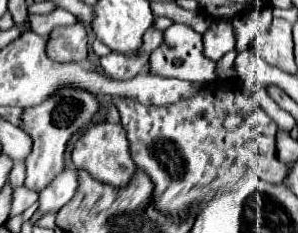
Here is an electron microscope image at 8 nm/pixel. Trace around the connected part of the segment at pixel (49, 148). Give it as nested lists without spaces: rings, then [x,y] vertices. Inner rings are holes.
[[[66,89],[52,97],[52,101],[44,105],[36,105],[26,109],[22,115],[24,131],[32,137],[34,147],[30,157],[26,159],[26,181],[24,185],[36,193],[40,193],[58,173],[64,171],[64,149],[72,133],[82,129],[92,115],[98,111],[98,99],[92,93],[80,93],[78,89]]]

